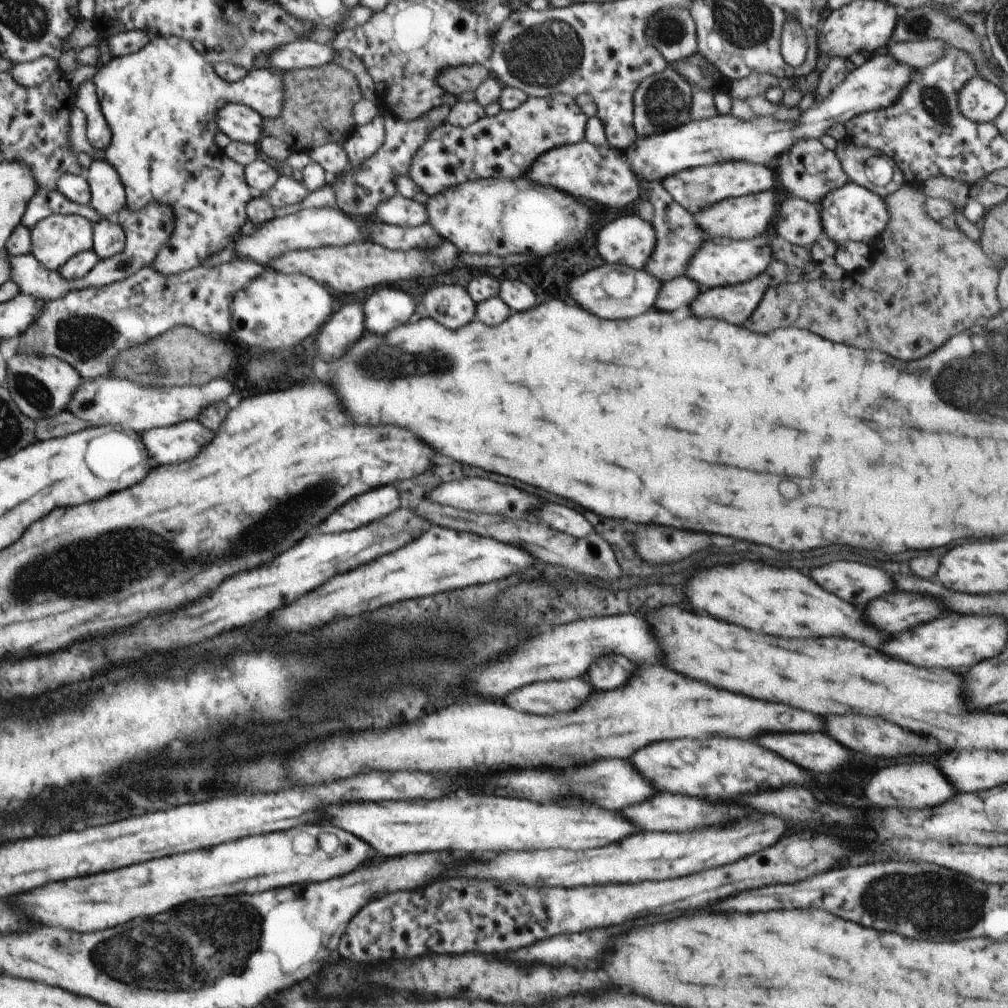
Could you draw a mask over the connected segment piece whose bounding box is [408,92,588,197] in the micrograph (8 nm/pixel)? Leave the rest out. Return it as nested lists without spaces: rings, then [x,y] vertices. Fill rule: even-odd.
[[[554,93],[547,97],[528,97],[526,102],[523,102],[518,108],[511,111],[505,111],[502,109],[495,116],[484,116],[480,120],[477,120],[474,124],[467,127],[455,127],[448,122],[444,122],[437,127],[433,128],[433,131],[427,136],[424,144],[415,152],[413,156],[408,176],[414,180],[414,182],[429,196],[437,195],[438,192],[444,191],[447,188],[453,187],[454,185],[475,180],[484,179],[497,179],[497,180],[510,180],[514,181],[518,178],[522,178],[525,172],[531,167],[531,164],[545,152],[550,149],[561,147],[562,145],[573,145],[576,143],[581,143],[585,140],[585,126],[588,117],[582,112],[582,109],[576,104],[575,97],[570,95],[565,95],[562,93]]]

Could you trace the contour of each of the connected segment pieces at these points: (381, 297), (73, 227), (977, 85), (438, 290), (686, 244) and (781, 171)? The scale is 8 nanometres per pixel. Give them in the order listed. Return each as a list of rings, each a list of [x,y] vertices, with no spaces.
[[[394,288],[374,292],[362,305],[365,330],[374,335],[385,335],[392,328],[413,321],[417,314],[415,300],[406,292]]]
[[[53,214],[39,220],[31,229],[31,252],[40,264],[57,271],[82,251],[93,250],[94,222],[80,215]]]
[[[980,75],[964,83],[957,98],[960,112],[975,123],[992,123],[1004,110],[1007,96],[998,85]]]
[[[461,285],[436,286],[423,302],[424,314],[446,328],[460,328],[475,320],[477,304]]]
[[[640,179],[642,198],[648,199],[655,208],[652,226],[656,231],[657,243],[642,270],[654,275],[660,282],[666,282],[685,274],[690,257],[702,246],[708,235],[693,221],[693,213],[680,206],[674,197],[659,182]]]
[[[800,139],[790,145],[773,162],[772,168],[776,168],[778,180],[782,184],[782,189],[794,197],[818,205],[823,196],[828,192],[836,190],[848,183],[849,176],[844,172],[840,160],[836,153],[826,149],[819,139]]]

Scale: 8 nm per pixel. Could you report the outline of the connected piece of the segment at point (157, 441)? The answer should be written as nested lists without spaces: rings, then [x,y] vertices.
[[[187,420],[169,427],[141,432],[146,450],[156,464],[176,464],[198,456],[214,438],[214,432],[198,420]]]

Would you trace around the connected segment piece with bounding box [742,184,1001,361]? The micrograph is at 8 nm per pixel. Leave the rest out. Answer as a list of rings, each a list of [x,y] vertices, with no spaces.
[[[910,184],[902,185],[896,192],[884,197],[886,206],[889,210],[889,223],[887,227],[876,237],[874,242],[869,245],[872,252],[873,264],[866,270],[855,271],[840,280],[833,281],[830,279],[814,279],[813,281],[799,281],[794,283],[780,283],[768,287],[762,294],[761,301],[752,313],[752,316],[742,325],[746,326],[752,332],[774,332],[779,328],[794,327],[797,329],[810,329],[810,332],[817,333],[818,336],[824,337],[835,343],[842,343],[850,346],[850,348],[859,349],[878,349],[883,353],[892,355],[894,358],[904,361],[913,361],[921,359],[938,347],[942,346],[950,337],[975,327],[976,320],[980,316],[998,315],[1000,312],[1000,301],[997,295],[997,286],[999,283],[999,270],[995,267],[995,262],[984,252],[979,240],[972,240],[966,236],[958,227],[953,229],[944,228],[939,221],[934,220],[925,211],[926,196],[920,186],[910,186]]]

